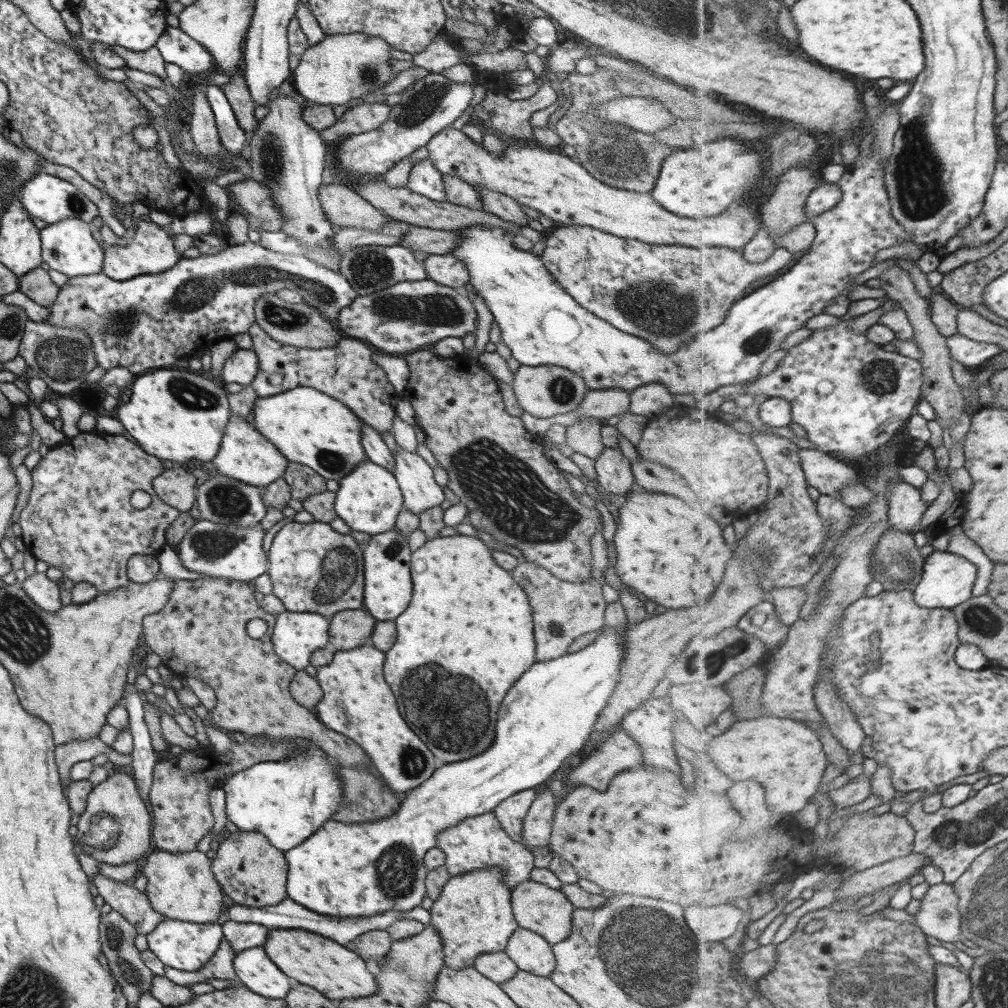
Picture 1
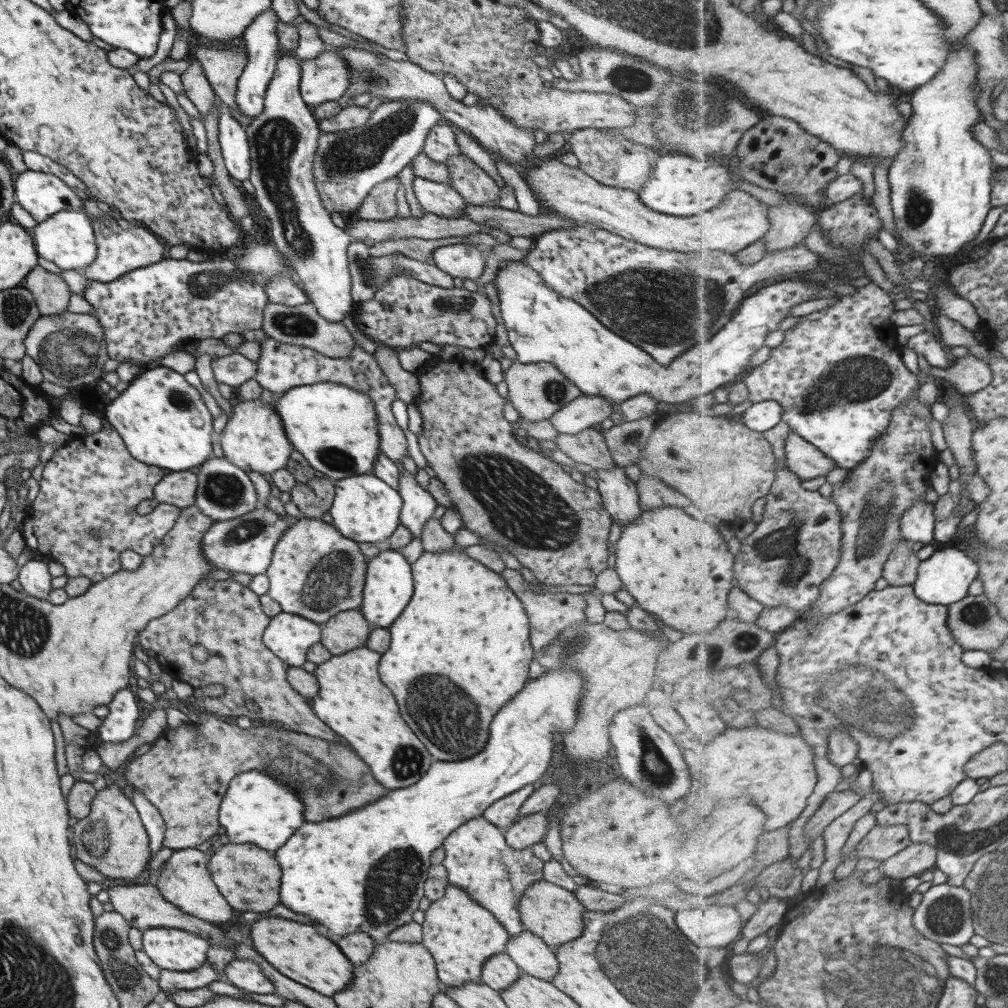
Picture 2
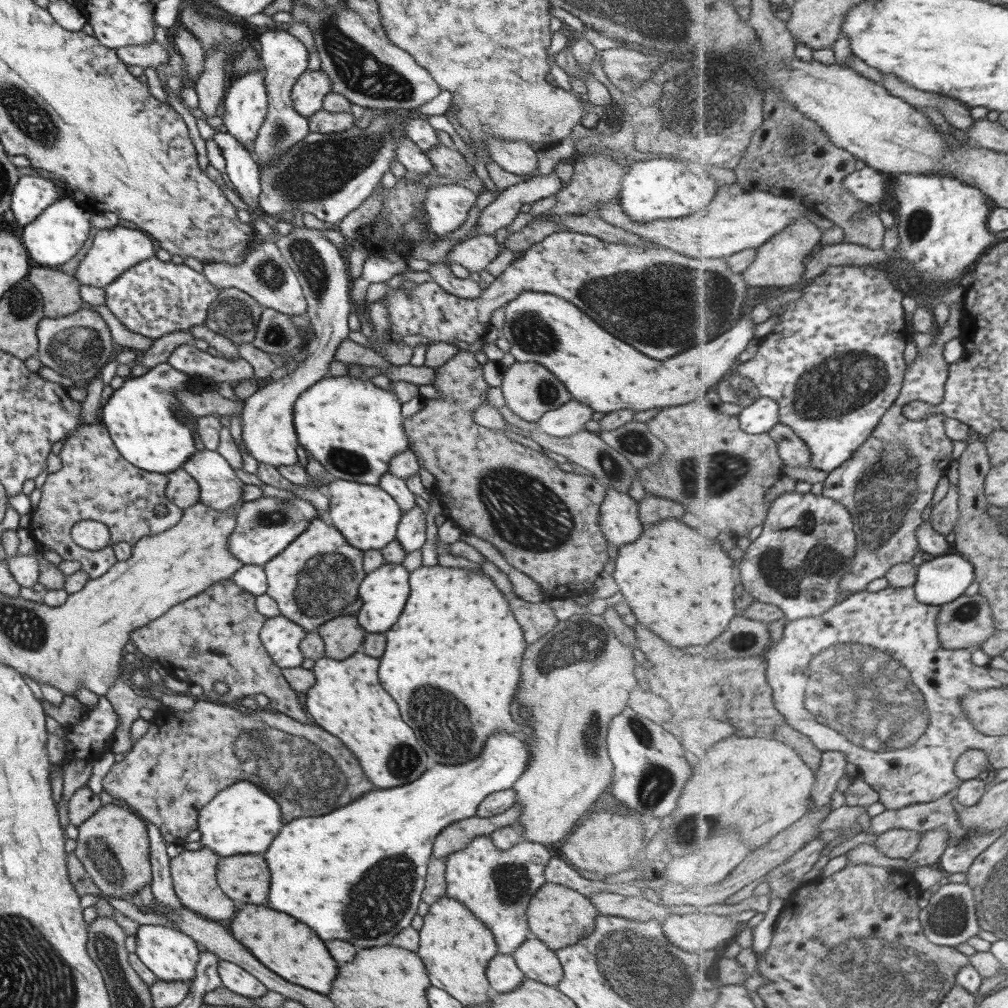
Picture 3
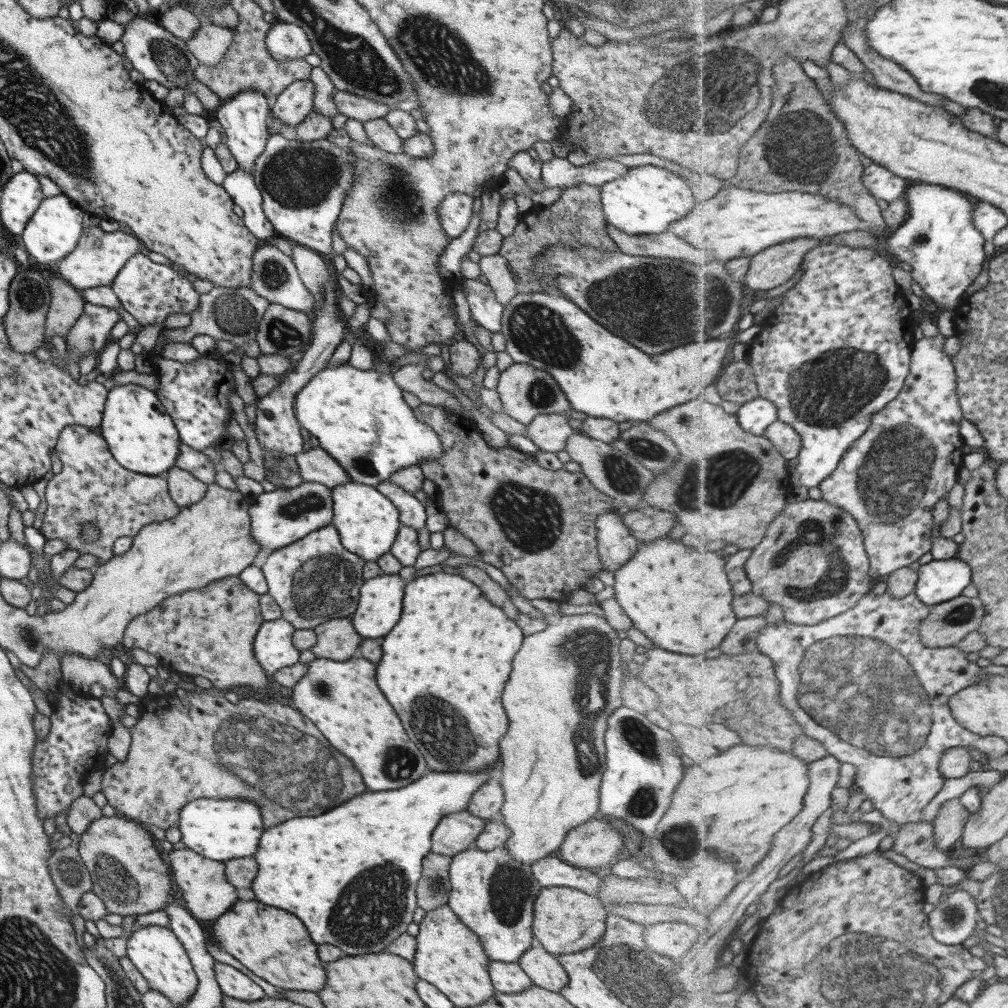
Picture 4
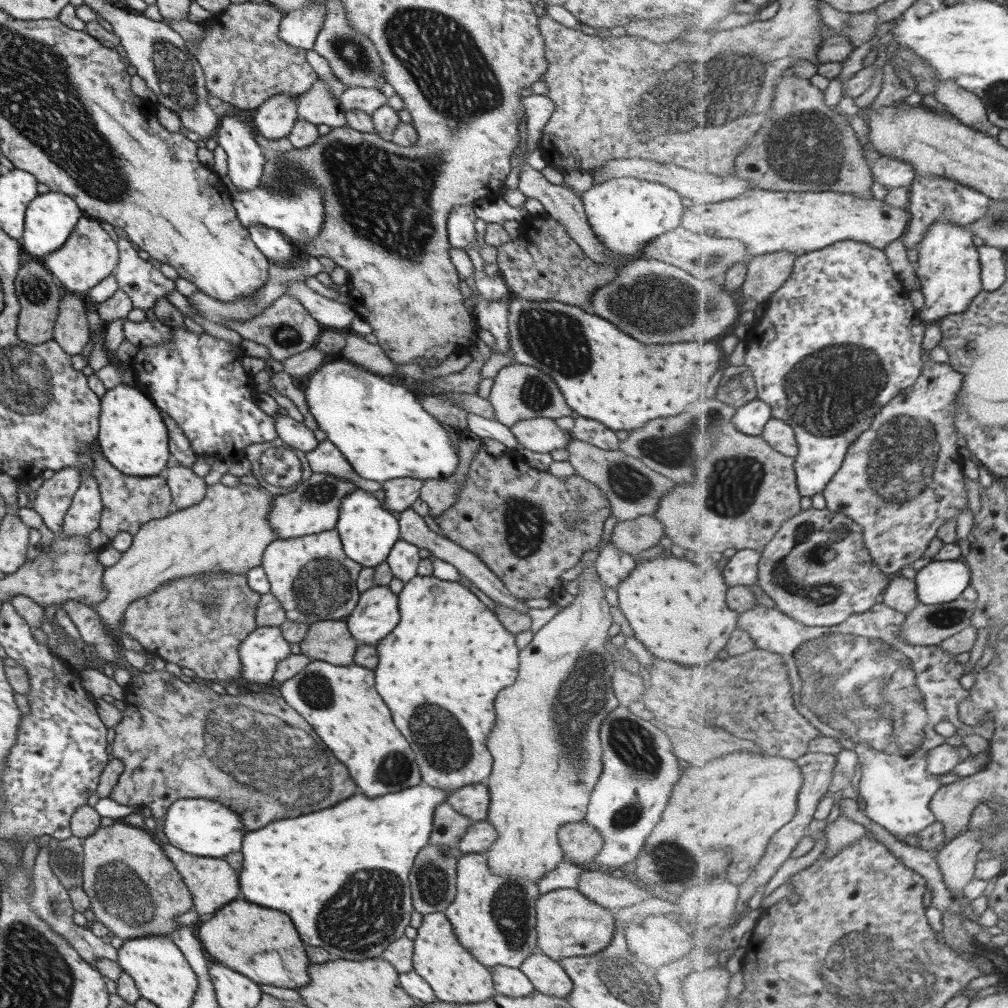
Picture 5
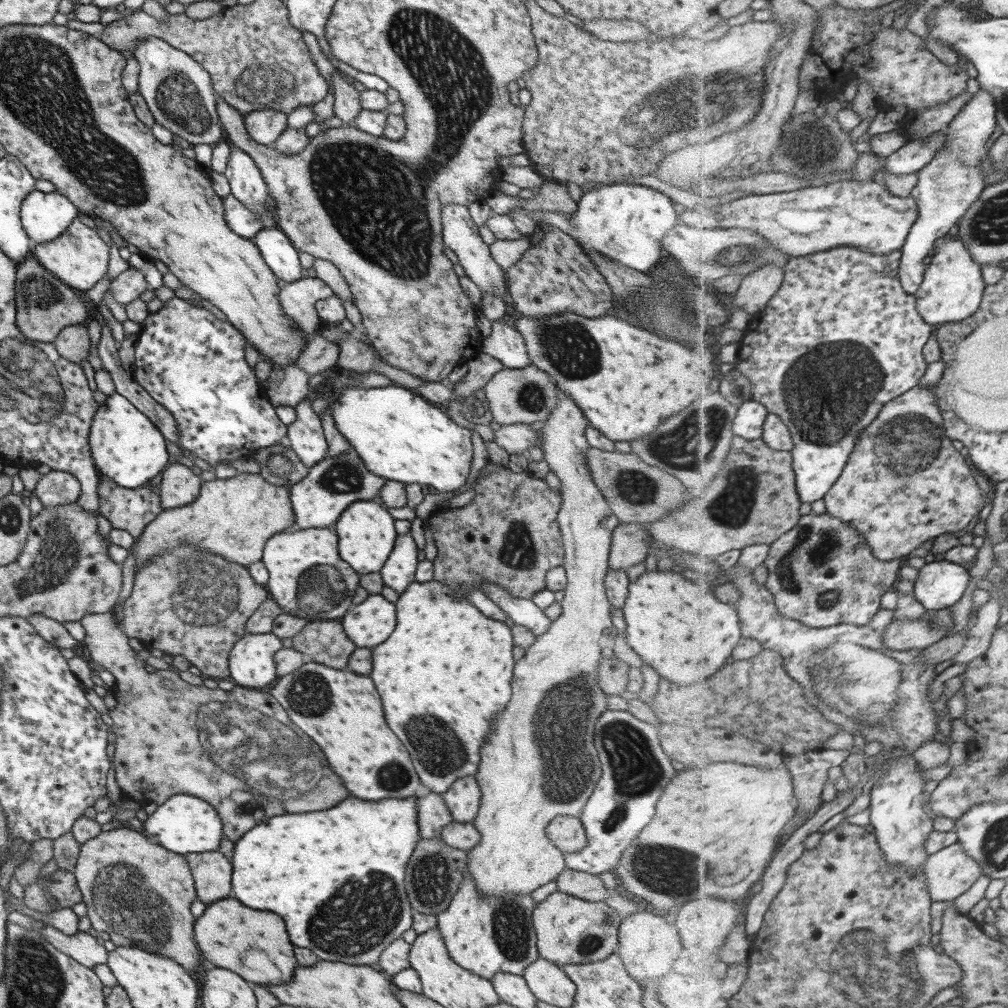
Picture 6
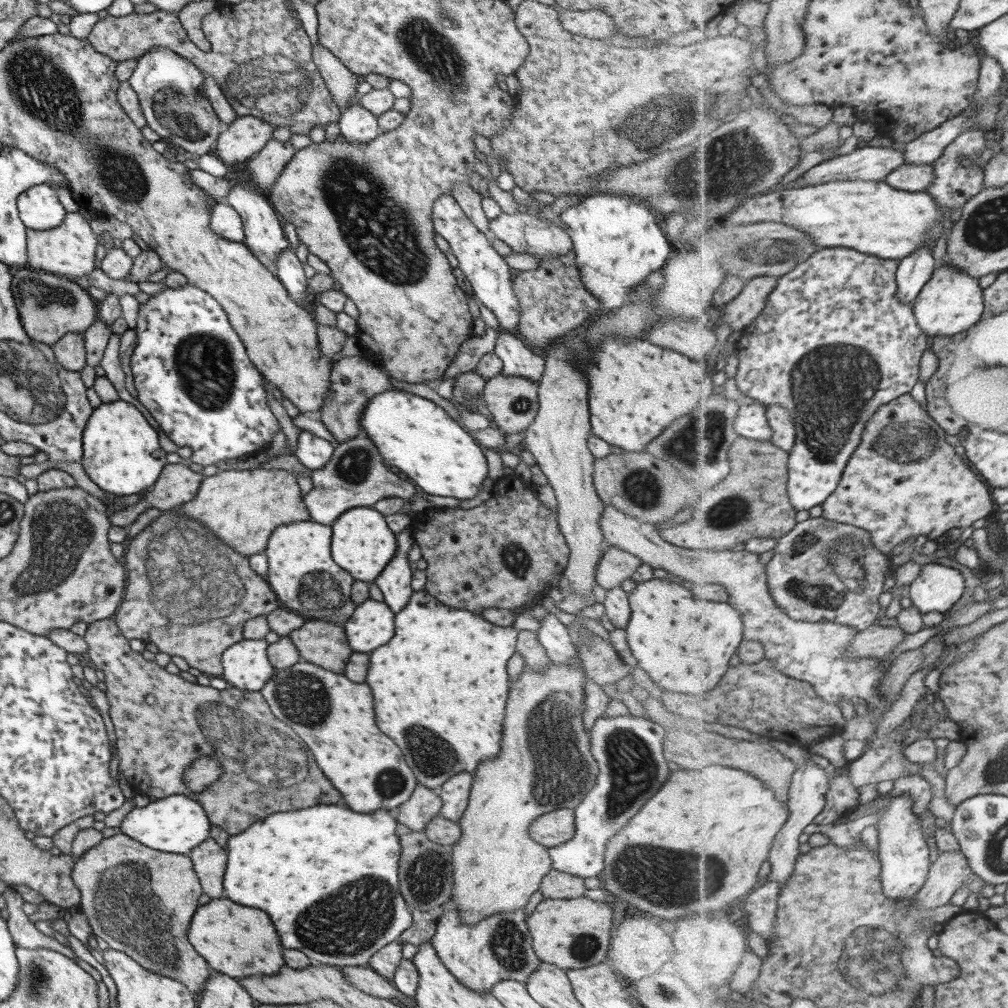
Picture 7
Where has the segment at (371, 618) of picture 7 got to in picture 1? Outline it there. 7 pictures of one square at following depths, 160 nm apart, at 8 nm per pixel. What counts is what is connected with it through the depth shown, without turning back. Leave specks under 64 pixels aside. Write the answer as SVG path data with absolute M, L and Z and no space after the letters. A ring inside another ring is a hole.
M397 529L371 535L367 540L367 545L361 549L362 573L364 574L363 609L376 621L393 621L406 609L412 594L412 580L410 579L410 554L412 552L409 551L409 545L407 545L407 535L402 535Z

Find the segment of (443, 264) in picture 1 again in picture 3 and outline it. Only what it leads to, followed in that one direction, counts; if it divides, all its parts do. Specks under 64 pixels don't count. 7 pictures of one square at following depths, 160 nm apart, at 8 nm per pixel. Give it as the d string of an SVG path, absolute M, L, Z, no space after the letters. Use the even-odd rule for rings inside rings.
M479 234L452 246L446 253L446 262L456 262L464 266L468 272L478 273L496 257L498 248L494 235Z

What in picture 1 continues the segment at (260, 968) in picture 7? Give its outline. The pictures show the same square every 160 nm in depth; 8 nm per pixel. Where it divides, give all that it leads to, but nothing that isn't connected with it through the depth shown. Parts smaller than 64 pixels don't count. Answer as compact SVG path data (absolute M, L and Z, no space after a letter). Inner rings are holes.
M269 929L261 948L289 978L313 987L330 1000L361 998L378 991L374 976L367 971L364 960L355 951L348 946L339 946L319 934L297 929Z

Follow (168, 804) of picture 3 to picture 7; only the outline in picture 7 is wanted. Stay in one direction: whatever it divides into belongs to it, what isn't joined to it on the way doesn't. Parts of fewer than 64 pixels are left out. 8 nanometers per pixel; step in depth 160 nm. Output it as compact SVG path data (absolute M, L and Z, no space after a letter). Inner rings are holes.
M112 618L86 623L82 637L87 645L89 662L105 676L101 687L109 705L108 715L116 736L118 772L134 794L155 799L173 794L191 798L201 806L210 825L221 828L231 836L245 830L247 824L277 812L339 802L341 796L337 790L313 764L313 758L309 758L305 746L293 738L295 734L291 728L273 716L260 691L242 691L231 686L216 690L210 685L185 681L176 673L169 673L167 668L159 667L154 660L147 661L141 657L141 653L131 651L128 639L120 633ZM212 755L221 767L219 778L201 792L189 790L182 777L183 771L196 758Z

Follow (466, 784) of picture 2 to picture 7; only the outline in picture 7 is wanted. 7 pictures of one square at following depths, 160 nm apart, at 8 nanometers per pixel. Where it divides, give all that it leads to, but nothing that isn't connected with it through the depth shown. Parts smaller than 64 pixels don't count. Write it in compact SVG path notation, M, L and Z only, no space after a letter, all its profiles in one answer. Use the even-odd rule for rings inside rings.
M337 804L311 806L311 808L271 814L263 818L263 822L255 822L241 834L231 836L227 840L227 868L225 868L225 876L223 876L225 898L229 898L231 902L241 904L241 906L259 908L259 910L267 912L267 916L271 918L275 930L279 934L283 948L299 950L306 954L307 958L332 967L365 966L374 952L386 944L398 941L401 933L411 926L411 915L407 912L405 901L398 892L397 861L399 861L401 845L395 835L395 823L393 811L375 810L373 814L357 814L346 806L337 806Z

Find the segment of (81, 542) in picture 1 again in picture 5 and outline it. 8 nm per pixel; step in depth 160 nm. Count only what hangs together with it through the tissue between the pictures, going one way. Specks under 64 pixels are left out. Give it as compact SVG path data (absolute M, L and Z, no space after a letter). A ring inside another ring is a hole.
M96 441L92 442L91 460L93 460L91 476L96 480L100 491L100 522L99 530L110 540L118 532L134 535L142 524L151 519L163 518L171 506L170 492L163 475L155 477L127 477L109 464L97 448ZM73 467L44 475L43 483L33 492L32 509L51 532L62 530L62 520L82 474Z

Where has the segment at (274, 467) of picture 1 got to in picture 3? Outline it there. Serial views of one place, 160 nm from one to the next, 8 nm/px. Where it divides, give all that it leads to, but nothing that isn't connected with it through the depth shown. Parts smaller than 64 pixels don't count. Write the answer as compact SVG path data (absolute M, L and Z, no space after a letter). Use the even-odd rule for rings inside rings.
M297 223L288 234L277 235L274 242L302 288L306 300L304 314L309 319L312 337L303 345L307 350L307 356L298 363L297 368L242 400L239 413L240 444L251 459L269 466L289 466L298 463L298 442L292 423L293 403L303 390L307 390L309 386L325 377L337 346L350 332L347 317L353 310L353 303L349 295L352 279L348 274L347 260L341 257L335 245L321 236L320 229L307 228Z

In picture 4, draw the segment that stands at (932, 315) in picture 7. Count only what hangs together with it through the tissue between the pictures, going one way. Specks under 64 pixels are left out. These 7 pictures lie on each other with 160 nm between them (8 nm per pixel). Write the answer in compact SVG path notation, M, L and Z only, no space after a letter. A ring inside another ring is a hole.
M911 182L906 190L910 215L890 236L883 239L888 254L912 266L914 282L935 304L951 310L967 299L967 292L981 268L989 262L990 245L976 227L974 201L959 189Z

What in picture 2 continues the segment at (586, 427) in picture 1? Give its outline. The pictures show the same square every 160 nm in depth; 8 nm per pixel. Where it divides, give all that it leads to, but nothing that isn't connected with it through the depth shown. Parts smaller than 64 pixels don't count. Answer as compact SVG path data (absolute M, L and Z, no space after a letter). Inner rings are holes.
M589 427L575 435L560 438L556 448L575 464L591 466L594 470L615 465L597 427Z

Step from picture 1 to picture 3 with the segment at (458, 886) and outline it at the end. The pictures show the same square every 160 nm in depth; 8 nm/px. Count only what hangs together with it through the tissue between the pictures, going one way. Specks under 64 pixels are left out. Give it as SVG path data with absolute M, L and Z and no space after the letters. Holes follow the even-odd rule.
M443 895L428 906L418 931L416 953L421 959L429 982L444 990L464 1007L487 1003L489 983L485 978L488 960L497 953L493 934L461 902Z

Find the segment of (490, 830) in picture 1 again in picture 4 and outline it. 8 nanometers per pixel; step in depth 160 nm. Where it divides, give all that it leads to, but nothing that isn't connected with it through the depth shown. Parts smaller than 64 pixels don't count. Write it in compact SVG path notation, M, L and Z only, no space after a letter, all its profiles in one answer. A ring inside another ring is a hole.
M475 846L451 857L447 904L453 914L481 942L491 961L515 963L535 942L532 936L532 904L540 889L530 866L509 858L505 847L482 851Z

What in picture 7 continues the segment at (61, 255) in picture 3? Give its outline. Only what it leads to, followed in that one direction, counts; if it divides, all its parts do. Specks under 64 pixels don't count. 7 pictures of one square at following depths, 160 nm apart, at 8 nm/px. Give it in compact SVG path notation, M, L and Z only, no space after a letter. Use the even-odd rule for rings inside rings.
M48 184L29 187L17 197L16 209L21 222L31 230L49 230L59 226L65 211Z

